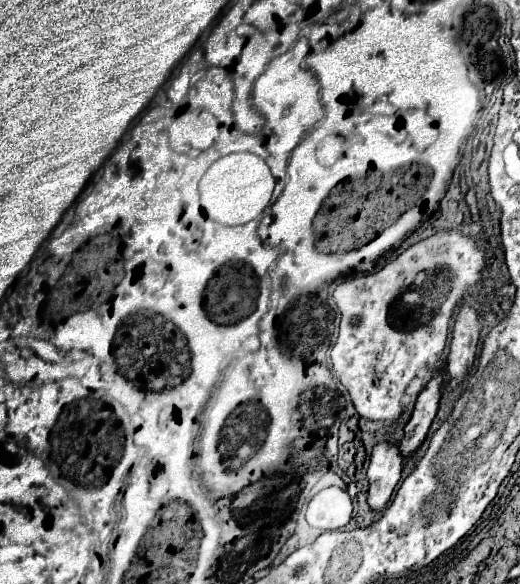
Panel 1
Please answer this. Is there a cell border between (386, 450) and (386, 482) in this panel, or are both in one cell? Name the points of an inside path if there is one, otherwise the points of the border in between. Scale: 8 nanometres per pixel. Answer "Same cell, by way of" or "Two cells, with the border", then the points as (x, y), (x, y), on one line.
Same cell, by way of (386, 465)

